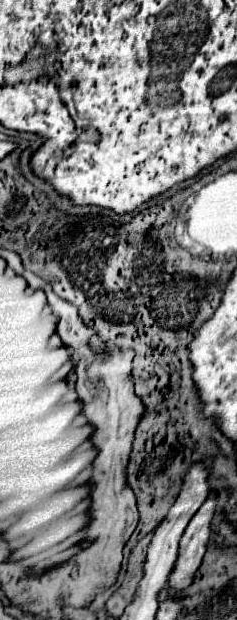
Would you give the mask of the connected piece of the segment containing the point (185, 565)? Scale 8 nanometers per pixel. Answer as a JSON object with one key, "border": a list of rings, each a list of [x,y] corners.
{"border":[[[213,490],[211,496],[205,500],[205,504],[197,510],[193,520],[189,522],[181,546],[179,546],[179,556],[175,560],[175,568],[169,576],[169,586],[173,590],[183,590],[191,584],[195,570],[201,564],[201,558],[205,554],[205,548],[211,538],[211,520],[215,516],[217,508],[217,492]]]}

